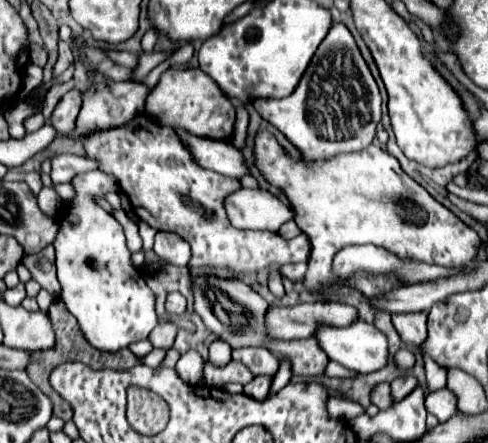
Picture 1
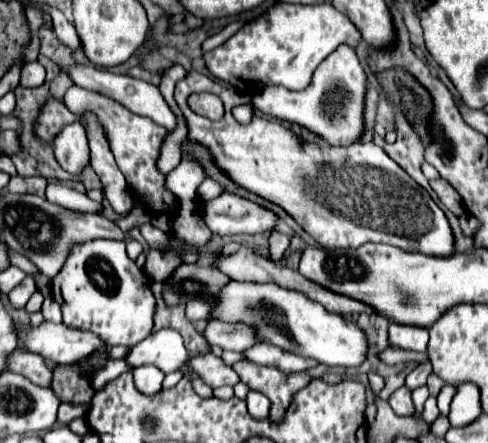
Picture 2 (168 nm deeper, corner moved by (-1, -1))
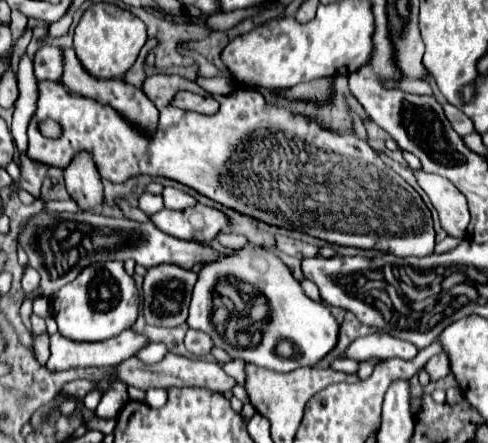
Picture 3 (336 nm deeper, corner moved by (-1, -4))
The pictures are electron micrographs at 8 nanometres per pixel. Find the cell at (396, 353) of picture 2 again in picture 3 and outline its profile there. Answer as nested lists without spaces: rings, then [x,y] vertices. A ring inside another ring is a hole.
[[[338,359],[331,363],[330,368],[348,374],[355,374],[358,371],[359,362],[352,359]]]

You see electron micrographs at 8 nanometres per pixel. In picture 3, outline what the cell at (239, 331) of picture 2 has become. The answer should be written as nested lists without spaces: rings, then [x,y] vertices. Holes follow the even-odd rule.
[[[188,330],[186,338],[184,338],[184,346],[188,352],[192,352],[198,358],[210,358],[210,348],[212,348],[212,340],[210,336],[206,336],[204,332],[198,330]]]

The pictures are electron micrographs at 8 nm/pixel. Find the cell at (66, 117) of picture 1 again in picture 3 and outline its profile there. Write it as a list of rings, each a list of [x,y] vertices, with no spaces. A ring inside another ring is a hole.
[[[82,152],[70,162],[70,168],[64,170],[66,188],[70,198],[78,204],[80,210],[94,210],[96,206],[102,206],[104,202],[104,188],[102,180],[96,172],[96,166],[92,158]]]

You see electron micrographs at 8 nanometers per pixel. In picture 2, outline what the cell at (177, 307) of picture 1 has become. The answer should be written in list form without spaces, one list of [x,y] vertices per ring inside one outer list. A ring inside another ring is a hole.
[[[230,281],[220,293],[218,305],[212,307],[200,299],[186,303],[186,317],[190,321],[208,319],[210,315],[226,323],[236,323],[236,321],[250,323],[258,329],[258,335],[262,337],[264,343],[278,345],[296,355],[318,359],[320,363],[330,367],[358,367],[366,361],[370,351],[368,337],[356,323],[348,321],[342,315],[328,313],[322,305],[310,301],[306,295],[298,291],[288,291],[284,287],[278,287],[276,283]]]

